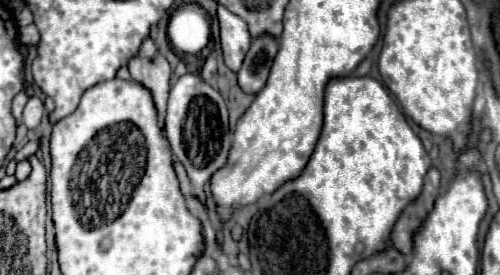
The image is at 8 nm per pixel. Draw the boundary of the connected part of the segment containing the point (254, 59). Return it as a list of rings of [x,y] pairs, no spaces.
[[[262,35],[252,41],[252,47],[238,71],[238,85],[244,93],[258,93],[266,85],[276,53],[278,43],[274,37]]]

